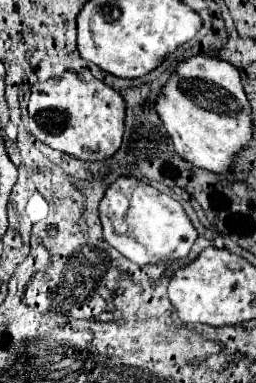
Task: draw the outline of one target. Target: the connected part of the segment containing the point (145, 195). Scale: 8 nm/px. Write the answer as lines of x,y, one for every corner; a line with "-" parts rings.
122,176
106,190
100,202
100,220
106,242
134,264
156,264
186,258
198,238
198,232
180,202
138,178

